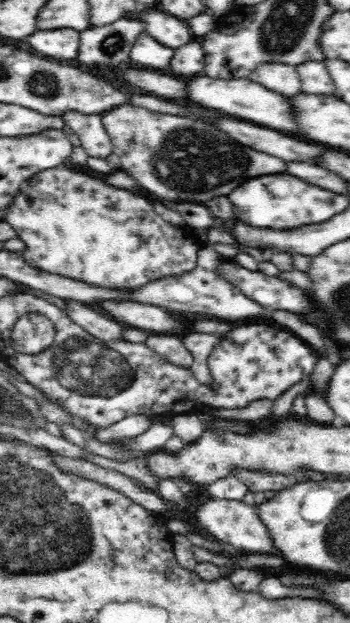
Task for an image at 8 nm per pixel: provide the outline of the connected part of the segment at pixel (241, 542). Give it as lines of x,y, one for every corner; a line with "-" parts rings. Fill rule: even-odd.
210,498
202,503
195,513
198,523
207,528
218,541
230,543
242,553
276,553
267,527
258,517
257,506
247,505
242,501

